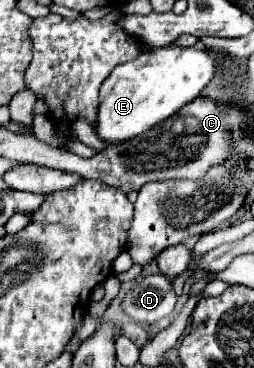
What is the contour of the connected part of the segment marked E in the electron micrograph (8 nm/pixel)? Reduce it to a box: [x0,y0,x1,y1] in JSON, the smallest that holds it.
[93,45,215,145]

